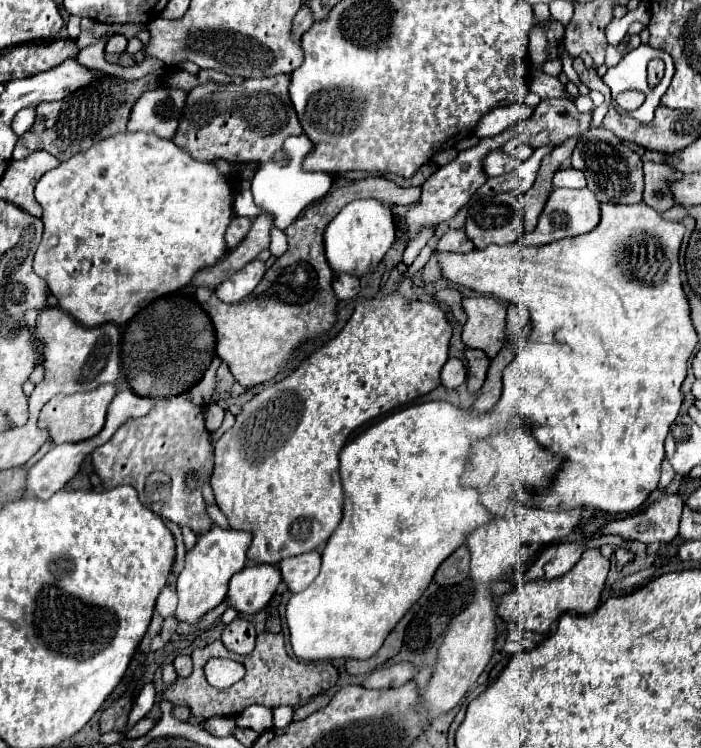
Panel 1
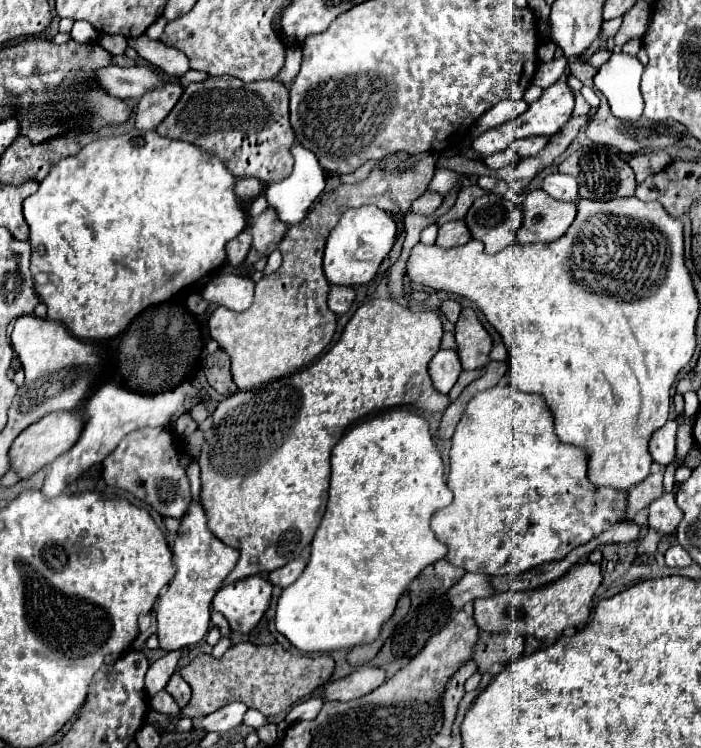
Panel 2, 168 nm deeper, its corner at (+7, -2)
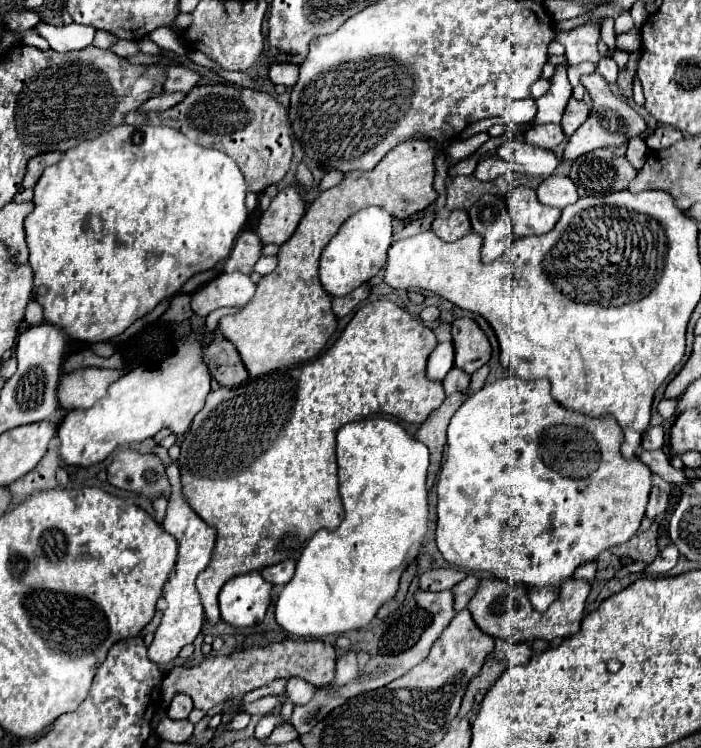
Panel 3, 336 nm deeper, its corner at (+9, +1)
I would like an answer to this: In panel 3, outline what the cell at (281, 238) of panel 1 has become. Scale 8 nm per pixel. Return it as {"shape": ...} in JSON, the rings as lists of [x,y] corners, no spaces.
{"shape":[[[261,256],[259,262],[255,264],[255,272],[261,276],[267,276],[277,268],[277,262],[279,262],[277,256]]]}

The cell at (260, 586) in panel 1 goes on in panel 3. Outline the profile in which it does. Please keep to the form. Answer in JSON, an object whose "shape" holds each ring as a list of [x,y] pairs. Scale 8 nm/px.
{"shape":[[[259,572],[231,578],[219,592],[221,618],[231,626],[261,624],[271,602],[271,584]]]}

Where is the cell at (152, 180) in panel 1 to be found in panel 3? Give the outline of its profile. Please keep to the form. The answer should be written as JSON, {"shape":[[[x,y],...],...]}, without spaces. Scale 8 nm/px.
{"shape":[[[121,124],[109,132],[103,132],[95,140],[87,140],[75,148],[69,148],[57,164],[45,168],[43,176],[39,178],[39,184],[35,186],[35,198],[33,198],[35,210],[25,220],[29,266],[33,268],[33,292],[35,292],[35,302],[39,302],[43,306],[45,322],[59,326],[73,340],[91,342],[91,344],[105,342],[113,336],[119,336],[125,328],[129,328],[135,320],[149,314],[165,298],[177,294],[181,290],[181,286],[191,276],[215,268],[221,260],[225,260],[229,256],[233,242],[247,220],[245,194],[247,192],[245,192],[243,174],[227,154],[223,154],[221,150],[205,148],[197,142],[191,142],[179,130],[173,130],[167,126],[139,126],[139,128],[135,128],[135,126]]]}

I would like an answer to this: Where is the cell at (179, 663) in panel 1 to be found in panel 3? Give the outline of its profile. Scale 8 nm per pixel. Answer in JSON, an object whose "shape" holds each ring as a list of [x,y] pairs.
{"shape":[[[179,694],[179,696],[173,698],[173,702],[171,702],[171,706],[169,706],[169,716],[171,716],[171,718],[187,718],[187,716],[191,714],[191,710],[193,710],[191,698]]]}

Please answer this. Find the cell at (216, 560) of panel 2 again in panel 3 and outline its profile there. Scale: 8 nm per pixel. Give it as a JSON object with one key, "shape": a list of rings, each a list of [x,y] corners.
{"shape":[[[177,464],[167,466],[167,478],[171,482],[171,496],[169,496],[169,504],[167,504],[167,514],[163,518],[163,528],[177,538],[179,554],[177,554],[175,570],[169,576],[169,580],[165,584],[165,590],[163,590],[163,598],[167,600],[167,610],[163,614],[163,620],[161,620],[157,632],[155,632],[153,644],[149,646],[149,660],[155,662],[155,664],[169,664],[171,660],[175,660],[179,656],[179,650],[183,646],[191,644],[203,628],[205,612],[203,612],[203,606],[199,602],[199,592],[195,588],[195,578],[203,568],[207,568],[207,564],[211,560],[211,554],[213,554],[213,548],[215,548],[215,536],[217,536],[215,528],[205,524],[191,510],[191,506],[185,502],[185,498],[181,494],[181,478],[179,478]]]}

